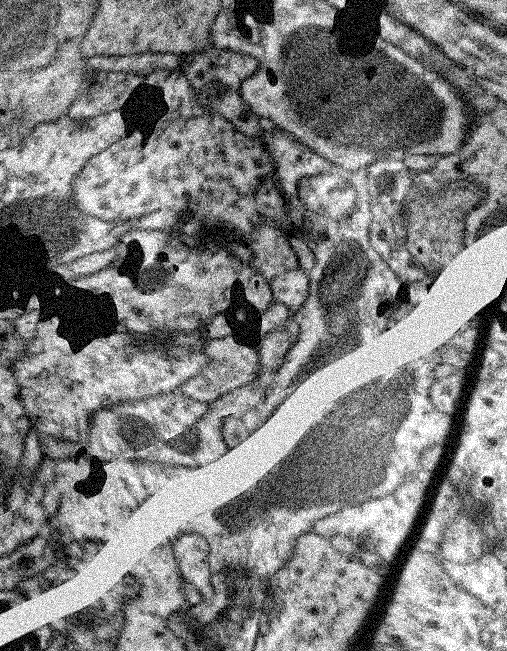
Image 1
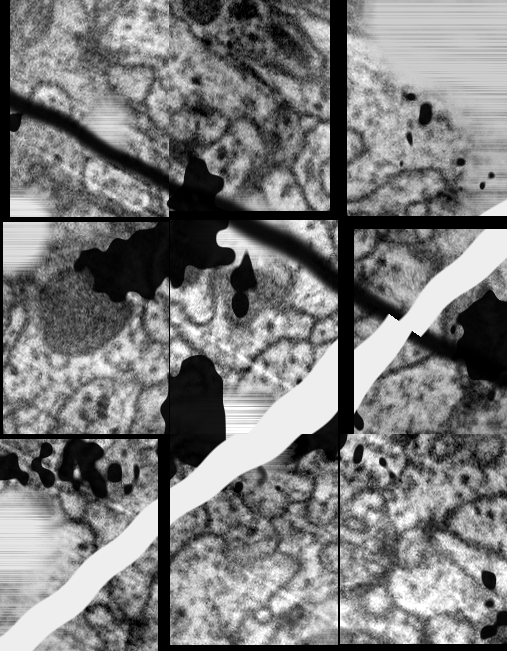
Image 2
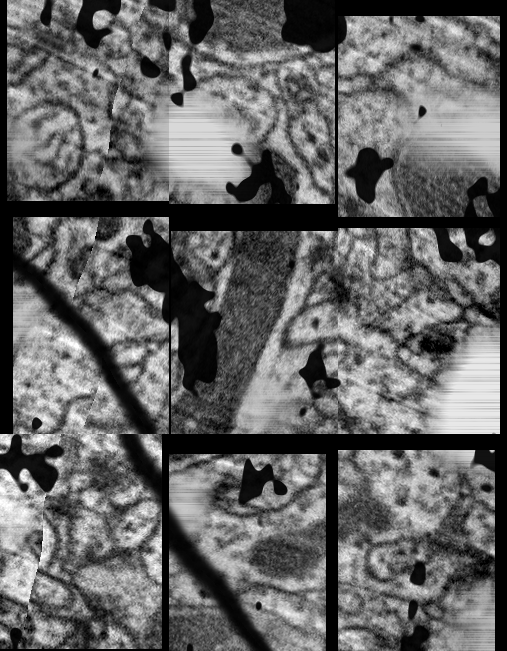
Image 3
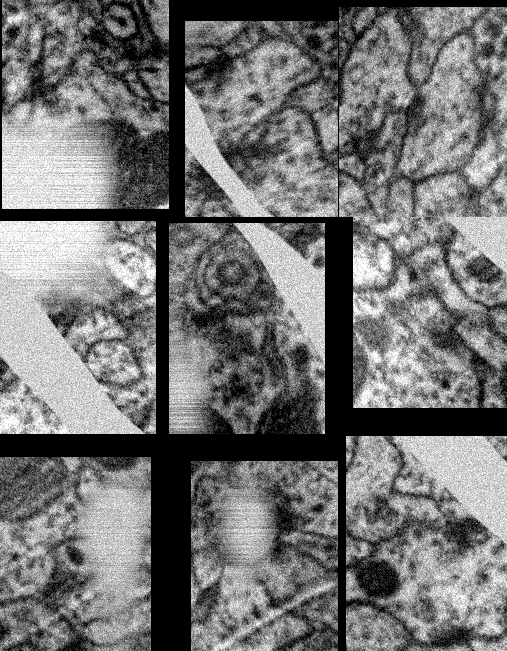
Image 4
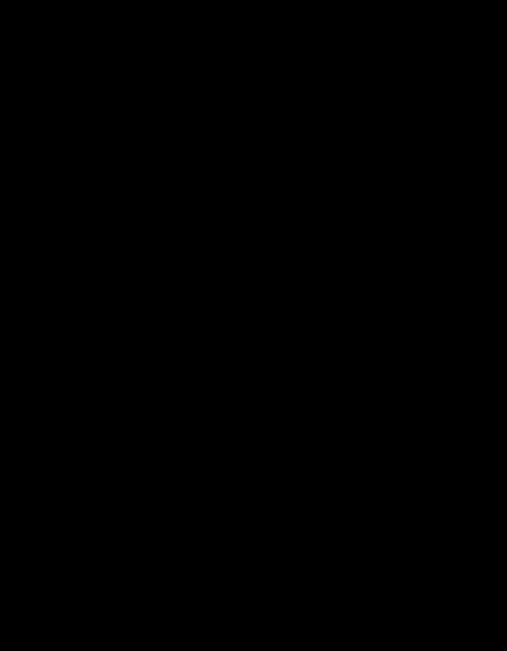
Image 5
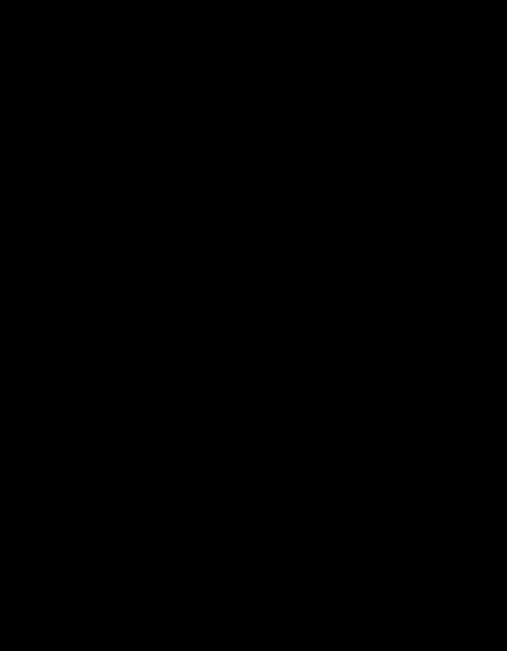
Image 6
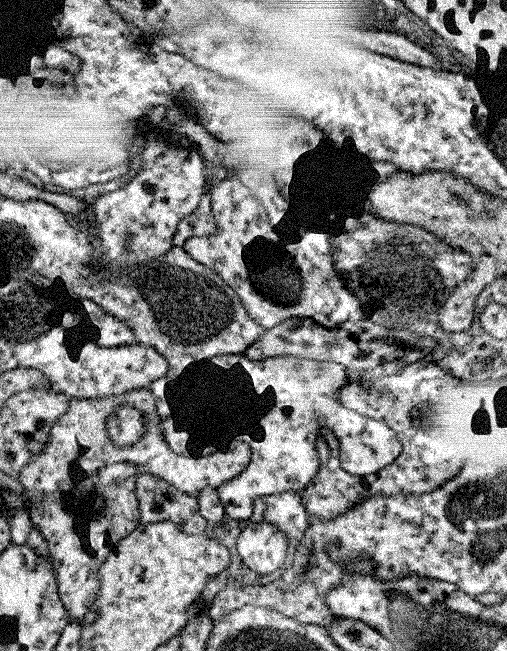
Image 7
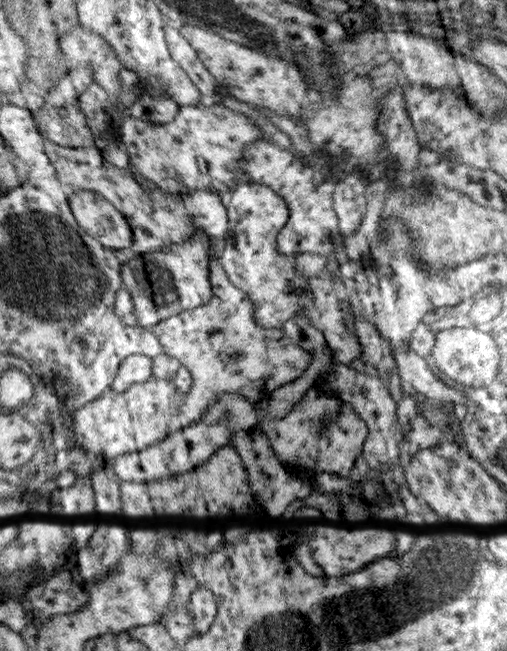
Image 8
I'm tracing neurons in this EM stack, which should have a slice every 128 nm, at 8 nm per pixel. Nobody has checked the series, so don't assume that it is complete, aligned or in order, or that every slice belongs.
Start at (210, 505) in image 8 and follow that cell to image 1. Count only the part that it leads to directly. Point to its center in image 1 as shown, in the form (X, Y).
(251, 416)

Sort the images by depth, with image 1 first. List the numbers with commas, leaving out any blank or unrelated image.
1, 3, 8, 4, 2, 7

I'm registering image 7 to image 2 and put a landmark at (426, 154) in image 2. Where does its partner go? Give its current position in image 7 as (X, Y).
(382, 143)

